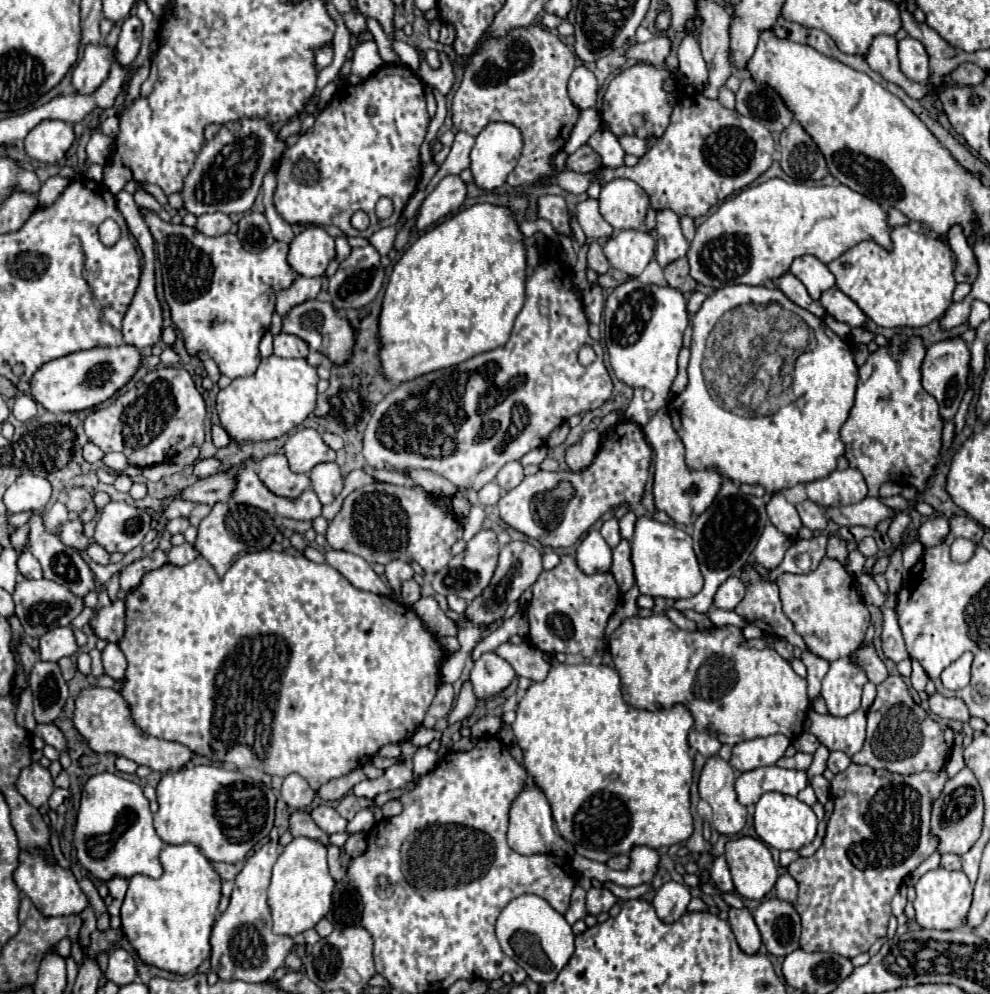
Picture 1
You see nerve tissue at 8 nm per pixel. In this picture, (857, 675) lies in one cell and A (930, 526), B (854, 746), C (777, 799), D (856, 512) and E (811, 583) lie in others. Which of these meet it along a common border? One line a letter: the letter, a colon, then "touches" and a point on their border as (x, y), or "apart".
A: apart
B: touches (845, 716)
C: apart
D: apart
E: touches (841, 657)

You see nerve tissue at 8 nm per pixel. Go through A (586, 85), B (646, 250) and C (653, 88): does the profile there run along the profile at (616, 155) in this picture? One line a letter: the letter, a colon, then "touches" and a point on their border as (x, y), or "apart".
A: apart
B: apart
C: touches (610, 131)

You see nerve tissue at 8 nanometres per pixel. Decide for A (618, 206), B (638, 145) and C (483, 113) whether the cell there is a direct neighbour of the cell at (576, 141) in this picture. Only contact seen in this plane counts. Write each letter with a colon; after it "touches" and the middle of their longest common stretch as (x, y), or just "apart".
A: apart
B: apart
C: touches (571, 130)

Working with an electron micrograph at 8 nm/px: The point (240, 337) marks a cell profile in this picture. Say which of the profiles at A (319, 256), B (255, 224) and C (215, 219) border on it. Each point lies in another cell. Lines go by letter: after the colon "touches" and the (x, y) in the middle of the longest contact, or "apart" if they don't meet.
A: touches (289, 263)
B: touches (247, 249)
C: touches (209, 235)

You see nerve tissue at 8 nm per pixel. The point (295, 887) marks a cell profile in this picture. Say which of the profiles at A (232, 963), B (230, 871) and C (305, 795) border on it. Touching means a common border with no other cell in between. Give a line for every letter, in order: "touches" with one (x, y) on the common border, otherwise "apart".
A: touches (267, 900)
B: apart
C: apart

